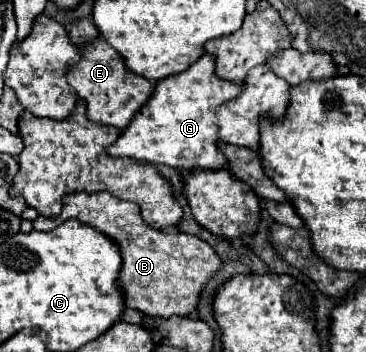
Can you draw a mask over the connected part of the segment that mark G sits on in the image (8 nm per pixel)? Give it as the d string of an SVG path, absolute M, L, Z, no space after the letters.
M204 54L190 70L156 82L152 98L138 110L130 126L108 148L110 156L128 156L140 162L166 164L182 170L220 170L226 168L226 156L220 150L222 138L218 138L216 108L238 98L244 90L242 82L222 80L214 74L216 58Z

